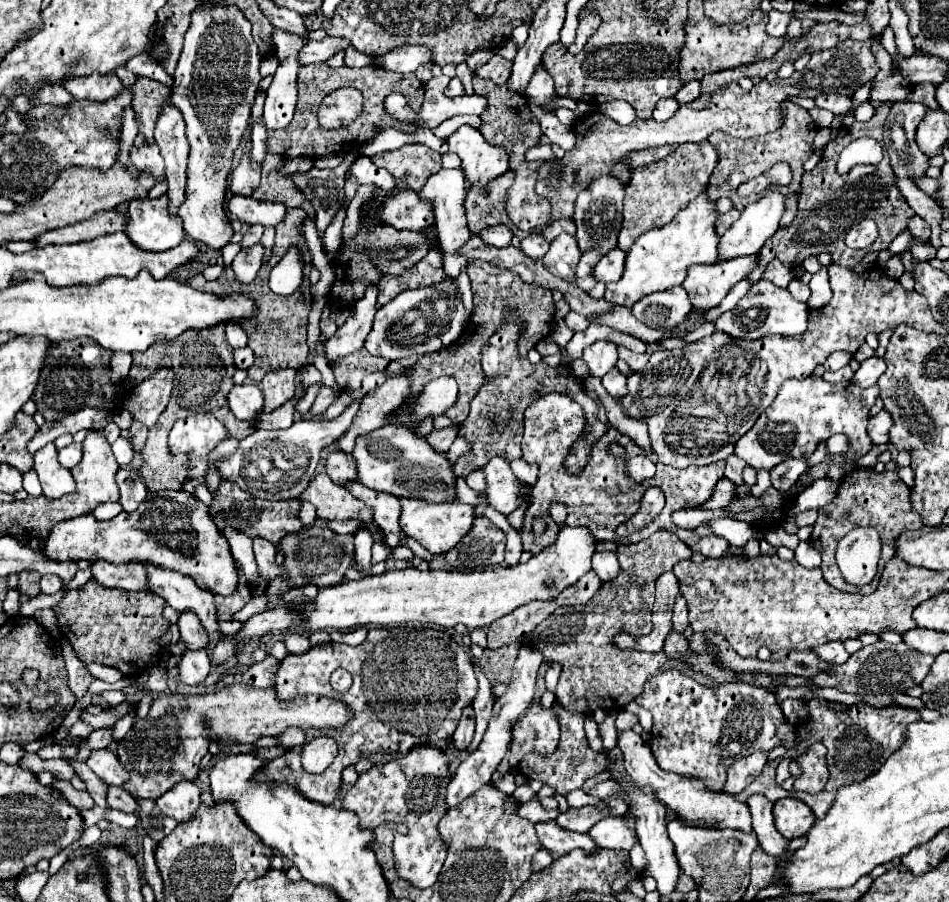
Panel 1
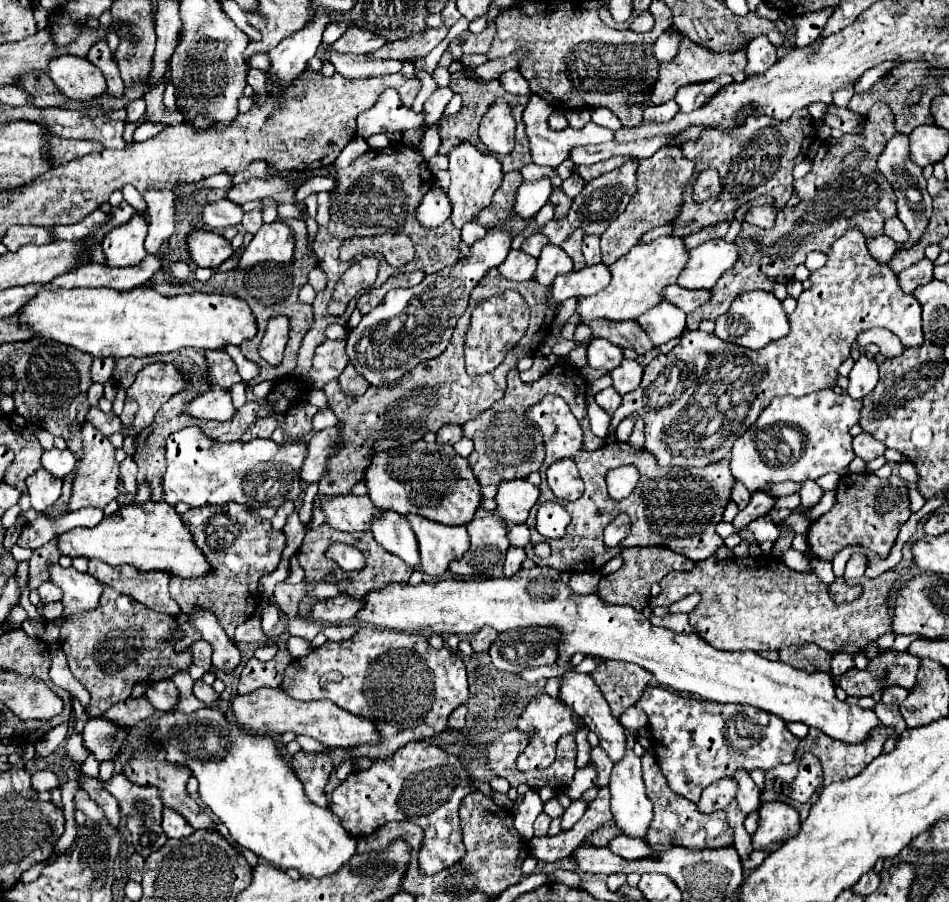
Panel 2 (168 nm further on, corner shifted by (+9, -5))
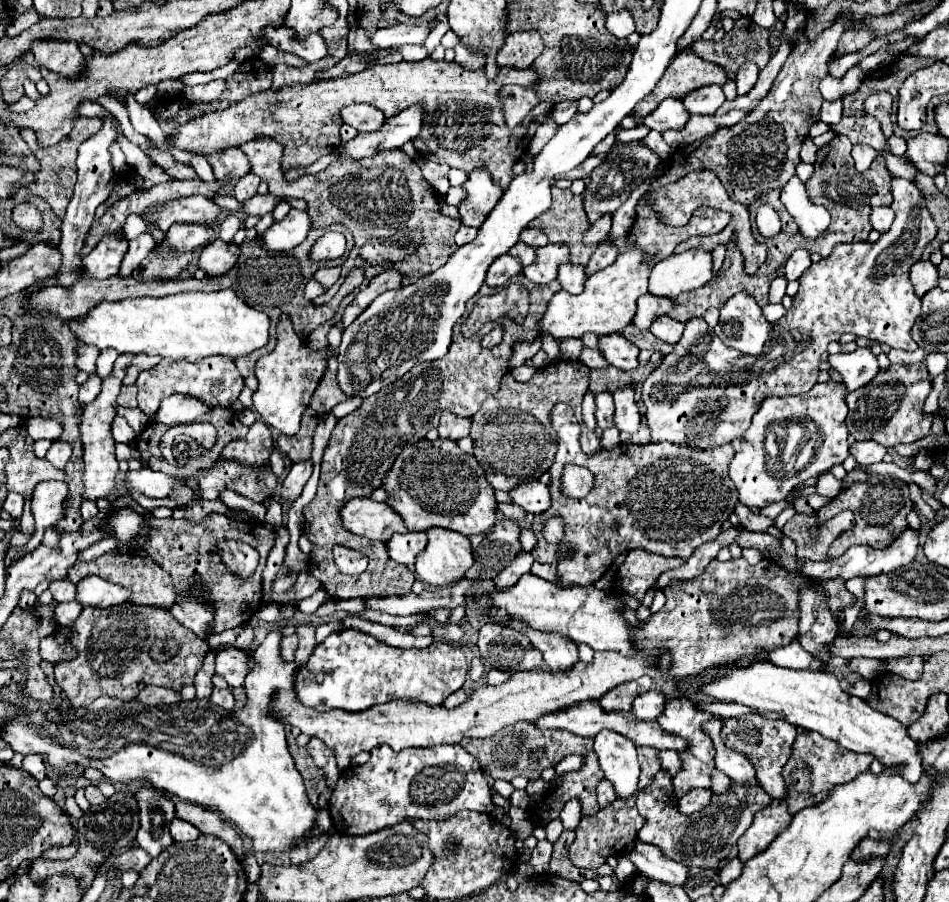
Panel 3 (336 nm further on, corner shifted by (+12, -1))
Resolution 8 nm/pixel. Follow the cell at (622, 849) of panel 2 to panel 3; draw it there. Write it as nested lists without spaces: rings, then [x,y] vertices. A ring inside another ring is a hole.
[[[633,840],[627,846],[625,856],[637,866],[637,870],[641,874],[645,874],[645,876],[649,876],[653,880],[661,880],[661,882],[683,886],[685,880],[689,878],[687,868],[681,866],[679,862],[667,858],[659,846],[645,844],[641,840]]]

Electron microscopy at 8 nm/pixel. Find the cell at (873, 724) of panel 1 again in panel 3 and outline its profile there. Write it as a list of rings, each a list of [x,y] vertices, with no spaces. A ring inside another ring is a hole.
[[[809,730],[799,732],[797,740],[793,744],[791,758],[787,760],[787,764],[783,768],[783,778],[785,778],[785,774],[789,776],[789,772],[793,768],[797,768],[797,766],[809,766],[811,768],[811,790],[809,790],[811,796],[791,796],[791,794],[787,794],[785,802],[787,804],[789,802],[797,802],[799,810],[801,810],[801,806],[805,806],[805,802],[807,802],[807,806],[811,806],[813,802],[819,802],[821,798],[825,798],[829,786],[845,784],[845,782],[853,780],[857,774],[861,774],[861,772],[865,772],[869,768],[869,764],[873,762],[873,758],[875,758],[873,754],[857,754],[857,752],[845,750],[843,746],[837,746],[837,742],[827,740],[821,734],[817,734],[817,732],[809,732]],[[799,802],[803,802],[803,804],[799,804]]]

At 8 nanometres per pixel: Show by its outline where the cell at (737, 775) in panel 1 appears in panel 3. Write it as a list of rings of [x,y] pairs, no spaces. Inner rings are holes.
[[[711,788],[691,790],[691,792],[685,794],[683,798],[679,798],[679,810],[681,810],[683,814],[699,812],[699,810],[703,810],[703,808],[711,802],[711,796],[713,796],[713,790],[711,790]]]

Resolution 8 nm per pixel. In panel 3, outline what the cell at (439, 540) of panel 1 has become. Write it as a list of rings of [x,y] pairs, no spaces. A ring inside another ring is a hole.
[[[429,528],[427,546],[415,560],[415,574],[431,586],[445,586],[463,578],[473,564],[473,550],[467,536],[445,528]]]

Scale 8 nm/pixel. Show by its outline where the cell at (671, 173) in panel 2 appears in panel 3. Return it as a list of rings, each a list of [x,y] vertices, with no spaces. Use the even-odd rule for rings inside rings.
[[[607,238],[605,242],[601,242],[601,244],[595,248],[595,252],[593,252],[593,256],[591,256],[591,260],[589,260],[587,268],[585,268],[587,274],[591,276],[591,274],[595,274],[597,270],[607,268],[613,260],[617,260],[617,256],[619,256],[619,248],[613,246],[613,240],[611,240],[611,238]]]

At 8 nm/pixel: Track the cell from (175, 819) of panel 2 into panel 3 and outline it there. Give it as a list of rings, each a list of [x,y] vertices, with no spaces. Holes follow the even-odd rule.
[[[173,818],[171,824],[169,824],[169,832],[171,832],[171,838],[177,840],[177,842],[185,842],[185,840],[195,840],[201,832],[197,828],[193,828],[189,822],[185,820],[179,820],[179,818]]]

